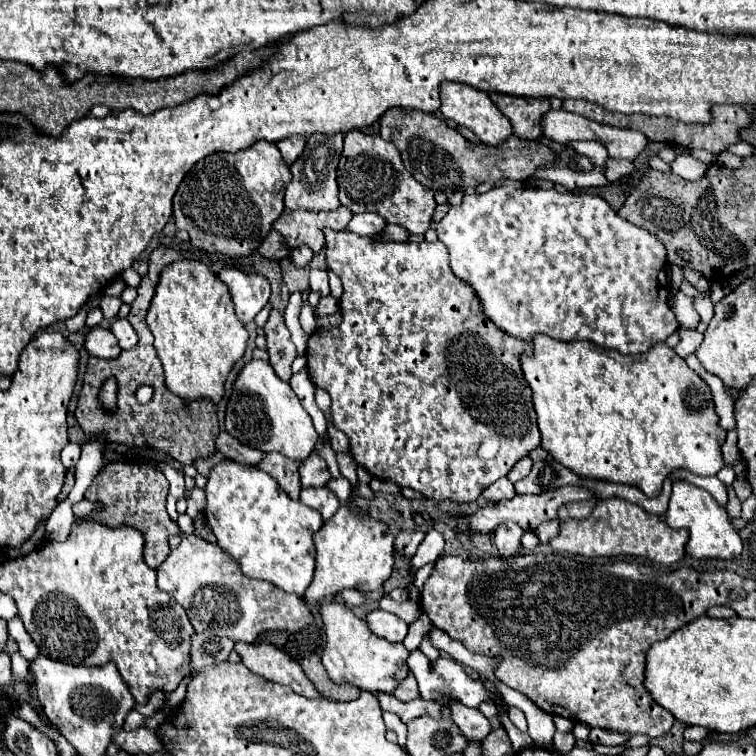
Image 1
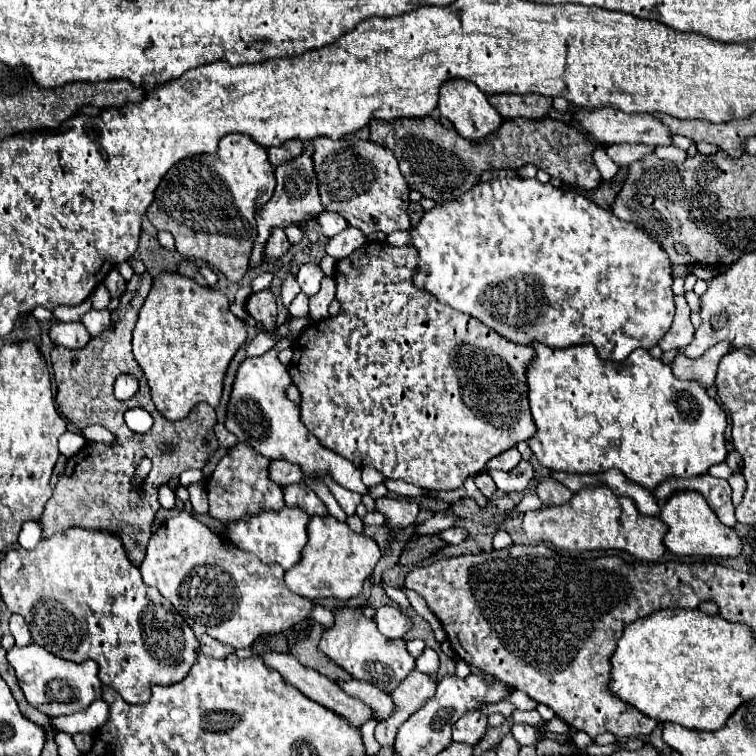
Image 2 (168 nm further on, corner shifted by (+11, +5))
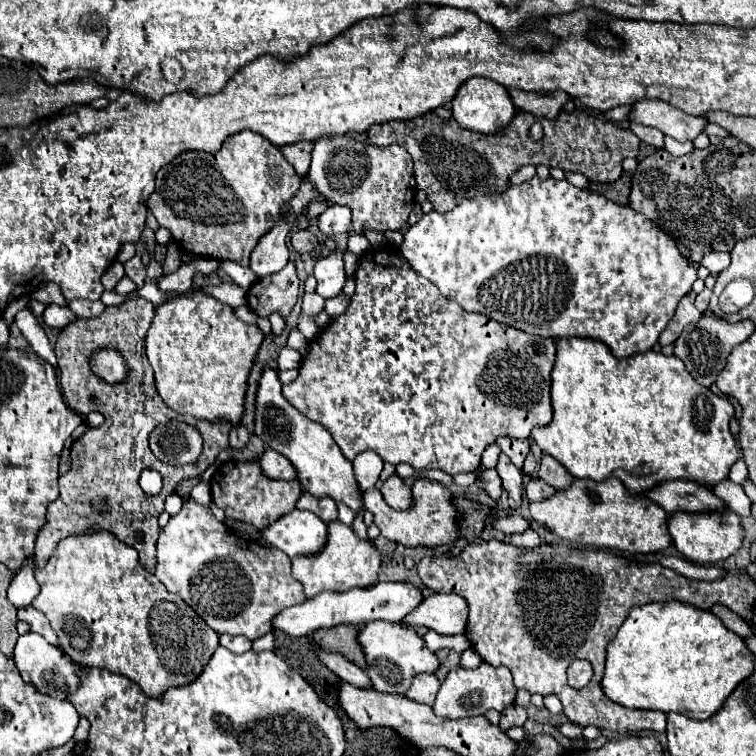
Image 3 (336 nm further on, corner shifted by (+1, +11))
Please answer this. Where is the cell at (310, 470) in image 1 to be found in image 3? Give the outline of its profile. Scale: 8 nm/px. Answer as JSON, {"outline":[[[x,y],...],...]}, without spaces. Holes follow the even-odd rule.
{"outline":[[[270,448],[260,456],[258,464],[262,468],[262,474],[268,478],[274,478],[274,480],[294,480],[296,478],[296,472],[290,460],[286,460],[282,454]]]}

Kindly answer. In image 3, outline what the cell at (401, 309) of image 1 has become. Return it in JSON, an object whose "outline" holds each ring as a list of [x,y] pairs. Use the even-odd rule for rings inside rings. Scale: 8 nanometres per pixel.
{"outline":[[[388,246],[382,250],[368,252],[360,258],[360,266],[356,272],[356,292],[352,296],[352,304],[340,318],[334,318],[310,344],[310,354],[300,366],[300,374],[294,382],[282,386],[284,398],[306,418],[322,424],[338,442],[344,456],[348,460],[354,460],[364,450],[374,450],[384,462],[400,464],[406,462],[414,470],[444,470],[448,474],[460,474],[470,472],[478,466],[480,456],[486,448],[486,444],[492,444],[500,436],[512,436],[512,438],[530,438],[532,428],[546,426],[552,420],[552,404],[550,404],[550,372],[554,366],[554,354],[556,354],[556,340],[554,338],[540,338],[530,336],[526,332],[518,332],[516,328],[510,328],[502,322],[488,320],[482,314],[464,312],[454,302],[448,302],[438,294],[438,288],[434,284],[424,282],[418,272],[410,268],[410,264],[402,258],[402,254]]]}

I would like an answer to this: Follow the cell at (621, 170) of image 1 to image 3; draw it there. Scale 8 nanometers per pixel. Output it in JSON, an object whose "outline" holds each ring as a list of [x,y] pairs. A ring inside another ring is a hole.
{"outline":[[[630,124],[630,130],[646,144],[654,146],[654,148],[662,148],[664,146],[664,134],[658,128],[650,128],[650,126],[640,126],[640,124]]]}

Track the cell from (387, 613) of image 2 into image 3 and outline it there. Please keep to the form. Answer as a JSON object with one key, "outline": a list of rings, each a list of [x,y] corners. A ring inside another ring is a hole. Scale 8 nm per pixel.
{"outline":[[[434,594],[404,618],[408,626],[426,626],[438,634],[462,634],[468,624],[468,604],[458,594]]]}

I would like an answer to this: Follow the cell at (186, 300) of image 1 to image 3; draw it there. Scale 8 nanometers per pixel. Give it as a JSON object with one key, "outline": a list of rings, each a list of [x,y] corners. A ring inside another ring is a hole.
{"outline":[[[204,292],[182,294],[180,298],[168,300],[156,308],[154,322],[146,334],[148,360],[156,374],[156,386],[162,400],[178,414],[190,414],[202,420],[226,420],[238,426],[244,416],[244,398],[248,388],[248,376],[254,366],[254,358],[260,350],[264,334],[258,326],[240,322],[232,308],[206,296]]]}

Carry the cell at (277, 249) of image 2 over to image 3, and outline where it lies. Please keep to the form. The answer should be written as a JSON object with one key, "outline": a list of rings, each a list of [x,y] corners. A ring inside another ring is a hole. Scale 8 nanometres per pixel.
{"outline":[[[298,230],[290,236],[290,244],[294,246],[296,252],[306,254],[306,252],[312,252],[318,246],[318,238],[310,230]]]}

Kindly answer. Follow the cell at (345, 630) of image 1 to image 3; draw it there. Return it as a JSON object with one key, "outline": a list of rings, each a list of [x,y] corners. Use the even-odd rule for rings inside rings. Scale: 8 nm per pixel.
{"outline":[[[382,620],[370,622],[360,628],[358,642],[362,644],[362,650],[368,660],[368,676],[372,680],[372,688],[378,692],[406,694],[416,674],[434,674],[440,666],[438,656],[426,648],[422,636],[418,636],[412,628],[402,624]]]}

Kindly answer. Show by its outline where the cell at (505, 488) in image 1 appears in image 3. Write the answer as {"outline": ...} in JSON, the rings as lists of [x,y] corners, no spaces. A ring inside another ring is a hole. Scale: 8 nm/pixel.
{"outline":[[[494,468],[484,470],[484,472],[478,476],[476,484],[478,484],[482,490],[486,490],[486,494],[488,494],[492,500],[498,500],[498,498],[500,498],[502,486],[500,486],[500,480],[498,480],[498,472],[496,472]]]}

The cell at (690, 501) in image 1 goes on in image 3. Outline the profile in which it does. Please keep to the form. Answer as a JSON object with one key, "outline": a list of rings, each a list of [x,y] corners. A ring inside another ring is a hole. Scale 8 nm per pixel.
{"outline":[[[674,512],[668,522],[668,532],[672,536],[676,550],[694,564],[714,564],[726,560],[742,546],[742,536],[744,536],[740,528],[740,516],[734,512],[726,512],[720,516]]]}

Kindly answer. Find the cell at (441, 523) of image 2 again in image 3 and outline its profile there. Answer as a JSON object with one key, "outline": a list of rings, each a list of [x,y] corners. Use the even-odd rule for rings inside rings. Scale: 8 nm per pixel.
{"outline":[[[536,476],[532,478],[534,480],[534,484],[528,484],[526,486],[526,496],[528,496],[528,500],[544,500],[544,498],[550,498],[556,490],[554,490],[554,486],[550,486],[550,484],[546,484],[544,480],[538,480]]]}

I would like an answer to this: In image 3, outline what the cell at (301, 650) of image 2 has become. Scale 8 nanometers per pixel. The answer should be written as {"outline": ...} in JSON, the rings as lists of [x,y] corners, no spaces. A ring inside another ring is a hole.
{"outline":[[[340,624],[334,628],[322,628],[314,632],[314,642],[326,648],[328,652],[342,652],[350,662],[366,670],[366,658],[358,644],[358,626]]]}

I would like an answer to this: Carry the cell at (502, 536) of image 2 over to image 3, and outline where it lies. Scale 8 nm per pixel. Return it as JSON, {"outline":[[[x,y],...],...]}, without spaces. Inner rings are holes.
{"outline":[[[531,528],[522,532],[522,534],[512,534],[510,540],[511,544],[520,548],[533,548],[542,542],[540,536]]]}

